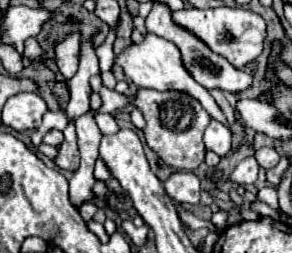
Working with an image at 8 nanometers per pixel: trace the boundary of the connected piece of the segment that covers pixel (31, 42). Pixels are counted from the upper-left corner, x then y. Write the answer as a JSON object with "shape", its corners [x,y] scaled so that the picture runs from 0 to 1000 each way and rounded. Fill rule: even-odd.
{"shape":[[[116,146],[96,150],[82,170],[79,221],[99,237],[123,233],[147,202]]]}

